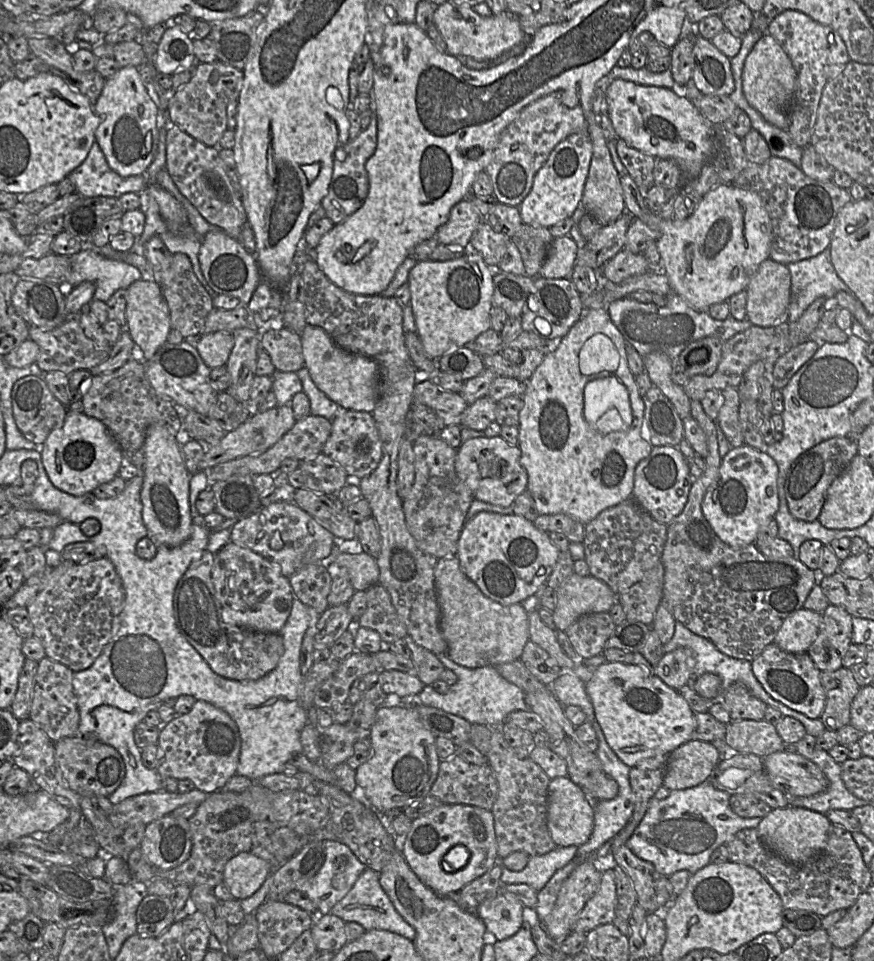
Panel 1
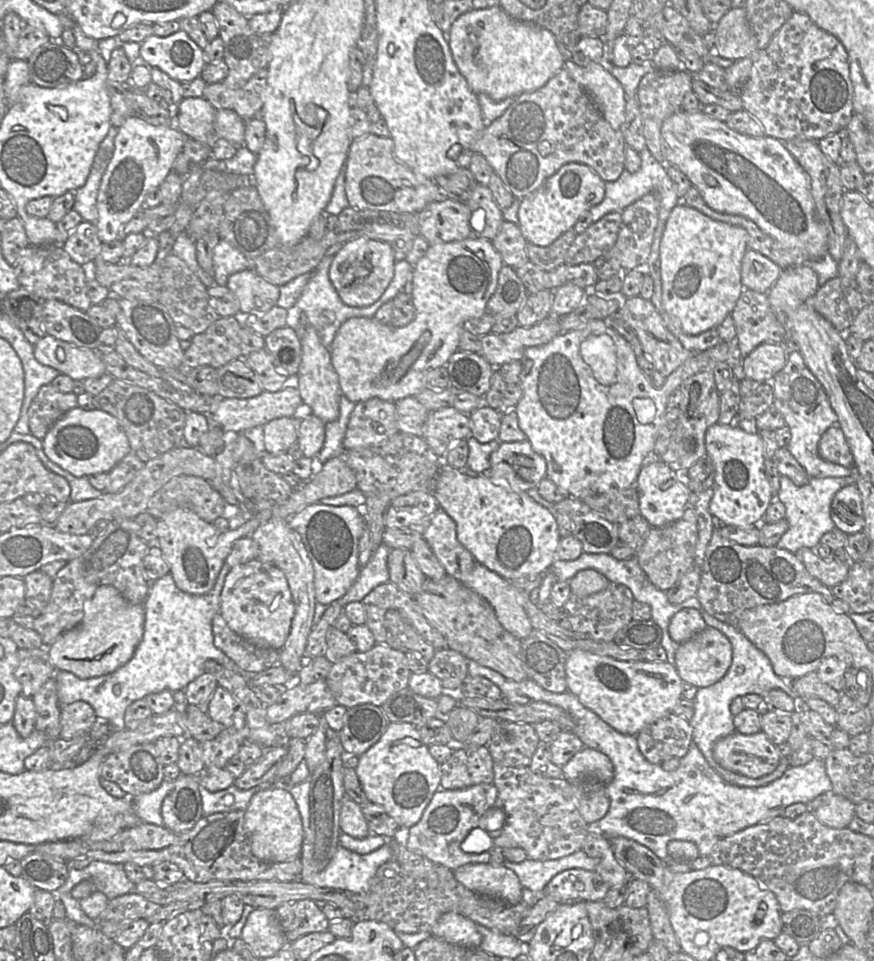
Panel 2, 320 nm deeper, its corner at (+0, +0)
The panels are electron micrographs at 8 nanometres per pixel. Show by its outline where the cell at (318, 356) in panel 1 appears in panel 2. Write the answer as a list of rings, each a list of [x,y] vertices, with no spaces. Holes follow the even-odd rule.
[[[469,237],[461,241],[430,245],[413,266],[411,298],[415,315],[408,325],[394,327],[381,324],[374,318],[353,317],[337,330],[329,351],[342,395],[355,404],[374,397],[396,402],[405,397],[416,396],[426,388],[428,375],[445,366],[449,357],[459,350],[459,336],[464,324],[483,314],[487,301],[496,289],[498,273],[503,265],[501,255],[488,239]]]

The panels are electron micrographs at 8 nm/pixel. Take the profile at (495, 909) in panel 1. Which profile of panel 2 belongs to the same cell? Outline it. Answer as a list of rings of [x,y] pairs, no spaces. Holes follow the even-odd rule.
[[[471,863],[458,867],[455,878],[469,890],[496,898],[509,905],[522,901],[523,887],[518,876],[504,865]]]

